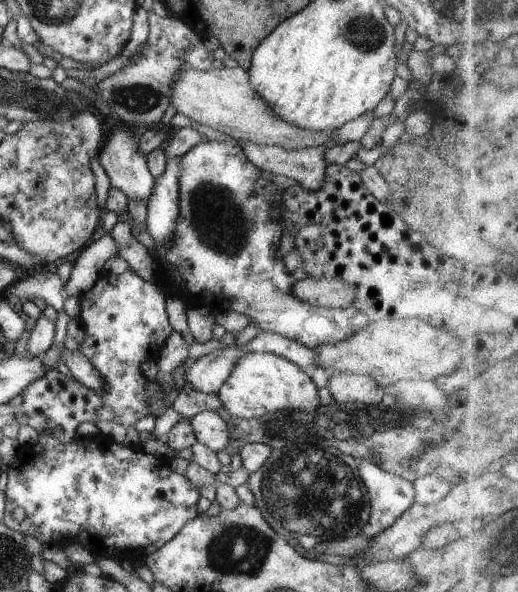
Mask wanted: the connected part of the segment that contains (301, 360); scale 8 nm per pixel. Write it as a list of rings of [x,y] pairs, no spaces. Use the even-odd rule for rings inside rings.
[[[261,331],[261,333],[256,334],[256,337],[253,337],[252,341],[240,345],[240,347],[243,351],[265,352],[284,357],[308,372],[317,366],[315,353],[312,349],[298,341],[281,337],[277,333]]]

